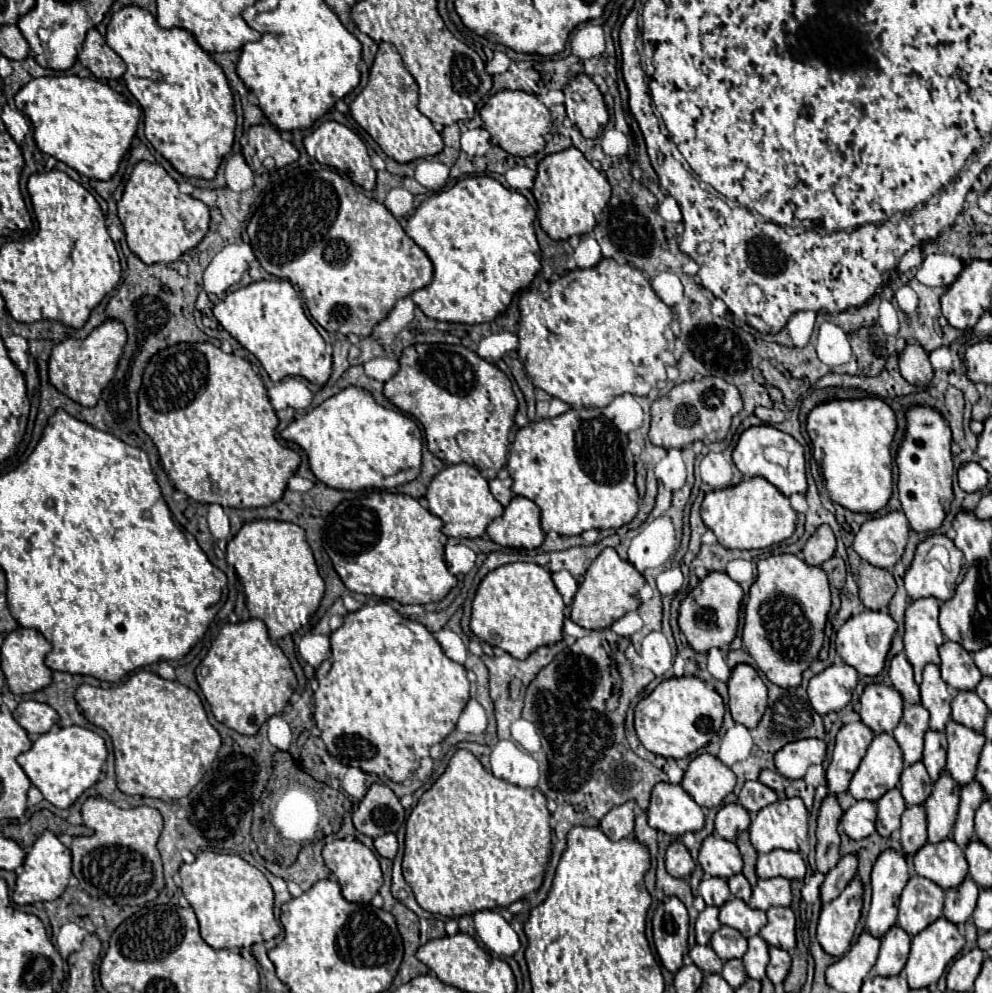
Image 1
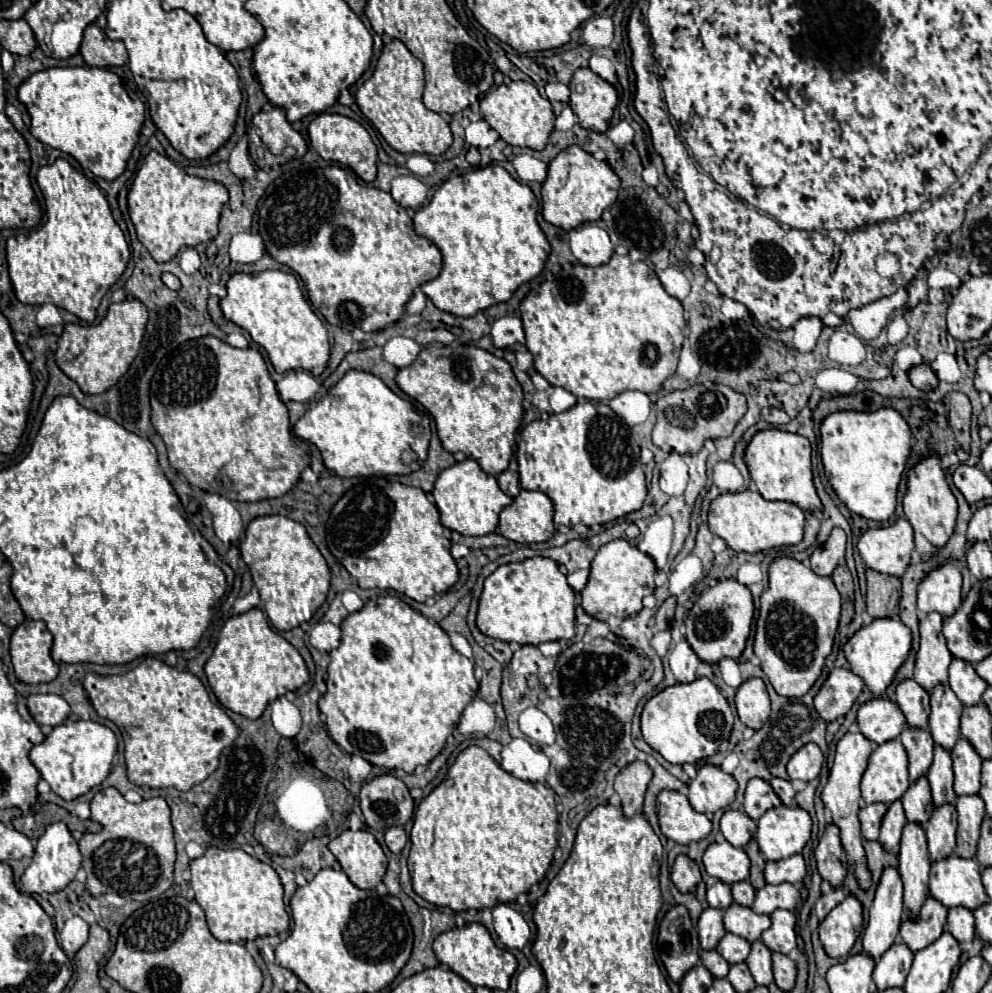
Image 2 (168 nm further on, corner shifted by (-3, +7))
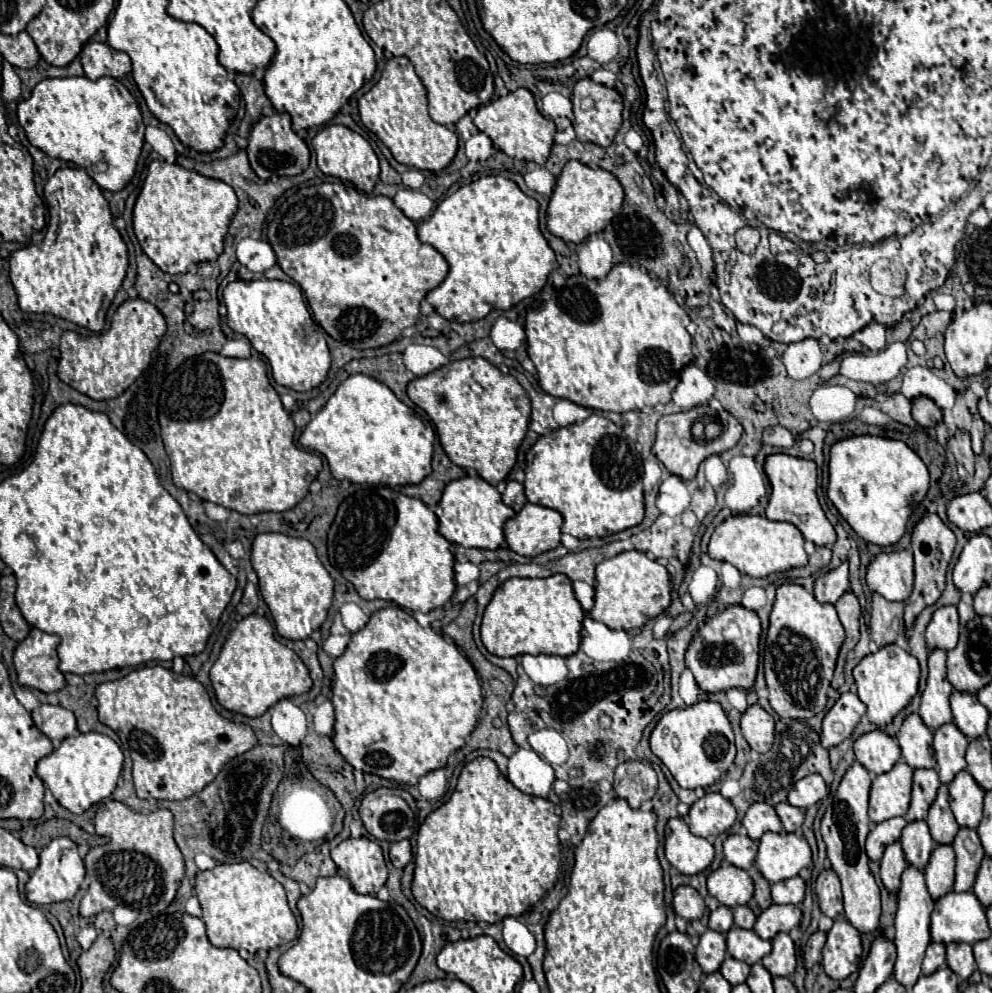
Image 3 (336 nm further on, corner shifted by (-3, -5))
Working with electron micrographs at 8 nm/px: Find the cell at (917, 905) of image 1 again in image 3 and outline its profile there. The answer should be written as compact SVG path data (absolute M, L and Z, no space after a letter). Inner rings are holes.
M930 942L928 948L926 948L926 956L924 956L924 962L922 962L922 974L932 974L936 968L944 966L946 962L946 946L940 944L940 942Z

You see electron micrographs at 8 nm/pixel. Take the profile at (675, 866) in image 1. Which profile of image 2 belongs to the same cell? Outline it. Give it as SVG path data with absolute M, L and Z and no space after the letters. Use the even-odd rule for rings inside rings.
M680 854L672 866L672 882L680 892L694 892L696 886L700 884L700 870L696 866L694 860L690 860L688 856Z

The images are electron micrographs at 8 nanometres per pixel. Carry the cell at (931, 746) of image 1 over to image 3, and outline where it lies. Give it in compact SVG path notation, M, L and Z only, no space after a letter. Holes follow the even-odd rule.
M942 784L938 788L938 796L928 810L926 822L928 822L934 842L950 844L954 840L954 836L958 832L958 824L956 824L956 818L952 816L952 810L948 806L948 786L946 784Z

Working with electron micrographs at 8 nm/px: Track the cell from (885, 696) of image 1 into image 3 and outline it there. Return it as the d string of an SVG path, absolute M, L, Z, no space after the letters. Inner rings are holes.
M872 730L856 738L854 742L856 760L868 768L872 774L888 772L900 760L900 746L898 740L888 736L882 730Z

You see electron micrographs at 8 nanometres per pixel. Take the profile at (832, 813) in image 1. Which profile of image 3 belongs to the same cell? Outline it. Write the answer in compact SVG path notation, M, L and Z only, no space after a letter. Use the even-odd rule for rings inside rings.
M824 868L816 880L816 894L820 900L820 908L826 916L836 918L842 912L842 888L840 878L832 868Z

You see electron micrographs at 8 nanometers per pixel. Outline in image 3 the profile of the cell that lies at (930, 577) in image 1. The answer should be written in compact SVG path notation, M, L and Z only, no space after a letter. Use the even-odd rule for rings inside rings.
M942 606L932 614L932 620L926 628L926 642L928 648L942 648L952 650L958 642L958 610L956 606Z

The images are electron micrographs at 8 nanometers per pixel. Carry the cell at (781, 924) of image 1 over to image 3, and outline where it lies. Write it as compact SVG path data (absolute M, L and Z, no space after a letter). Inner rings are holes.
M778 932L772 938L772 952L762 958L764 968L772 976L790 976L796 968L796 950L794 942L786 932Z

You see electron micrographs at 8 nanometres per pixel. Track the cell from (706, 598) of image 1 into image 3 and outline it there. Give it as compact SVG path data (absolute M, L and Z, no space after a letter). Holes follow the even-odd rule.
M742 604L728 606L720 614L706 620L686 650L686 666L692 670L698 686L706 692L718 692L728 688L744 688L744 682L748 682L748 688L752 688L758 668L760 632L762 628L758 614Z

